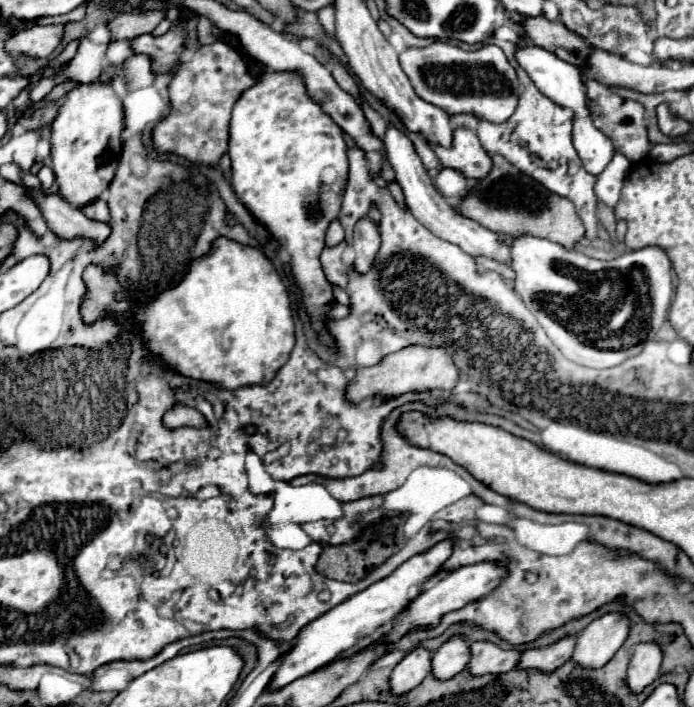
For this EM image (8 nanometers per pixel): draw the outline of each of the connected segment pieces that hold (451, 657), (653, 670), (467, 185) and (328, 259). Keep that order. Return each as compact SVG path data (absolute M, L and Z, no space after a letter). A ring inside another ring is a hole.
M464 635L450 637L432 659L432 675L438 679L450 679L450 675L458 675L470 661L470 643Z
M638 643L634 647L630 667L628 667L628 685L632 691L642 691L660 675L662 649L658 643Z
M442 169L436 177L434 177L434 185L442 191L442 195L444 197L448 197L448 199L464 199L468 193L470 193L470 189L472 189L472 185L474 183L478 183L478 181L470 181L470 179L466 179L460 171L456 171L456 169Z
M342 241L336 247L324 247L324 251L320 255L320 263L322 263L322 271L324 271L326 279L340 287L346 287L346 271L348 271L348 267L340 259L344 249L346 249L346 243Z

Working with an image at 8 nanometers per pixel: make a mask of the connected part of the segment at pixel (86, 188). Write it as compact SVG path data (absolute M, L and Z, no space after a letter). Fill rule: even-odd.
M94 81L94 83L78 83L72 91L68 91L58 103L58 113L50 125L50 145L52 145L52 169L56 173L60 195L72 203L74 207L84 207L92 203L110 183L114 171L122 157L122 125L124 125L124 105L116 95L110 81Z

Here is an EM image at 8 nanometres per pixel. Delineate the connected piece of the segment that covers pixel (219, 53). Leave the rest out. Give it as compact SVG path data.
M222 41L210 43L210 45L202 45L194 57L188 63L182 63L172 81L170 81L170 101L172 101L172 111L166 119L162 119L156 129L154 129L154 147L162 153L176 153L182 155L190 161L196 163L208 163L208 165L216 165L218 159L222 157L222 153L228 149L228 121L230 121L230 109L236 103L238 95L246 89L252 87L256 81L250 77L242 57L238 51L234 51L232 47L228 47Z

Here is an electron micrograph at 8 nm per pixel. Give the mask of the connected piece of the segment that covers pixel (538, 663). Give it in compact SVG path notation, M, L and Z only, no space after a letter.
M568 635L560 641L556 641L554 645L540 647L540 649L528 649L528 651L524 651L518 667L534 667L540 671L554 671L572 657L576 639L578 639L578 635Z

